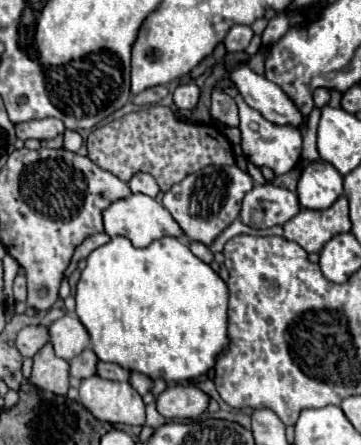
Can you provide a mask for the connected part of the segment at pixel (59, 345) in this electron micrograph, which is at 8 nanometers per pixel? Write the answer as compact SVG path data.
M67 313L49 325L49 341L55 349L55 355L69 361L87 347L89 333L75 315Z

